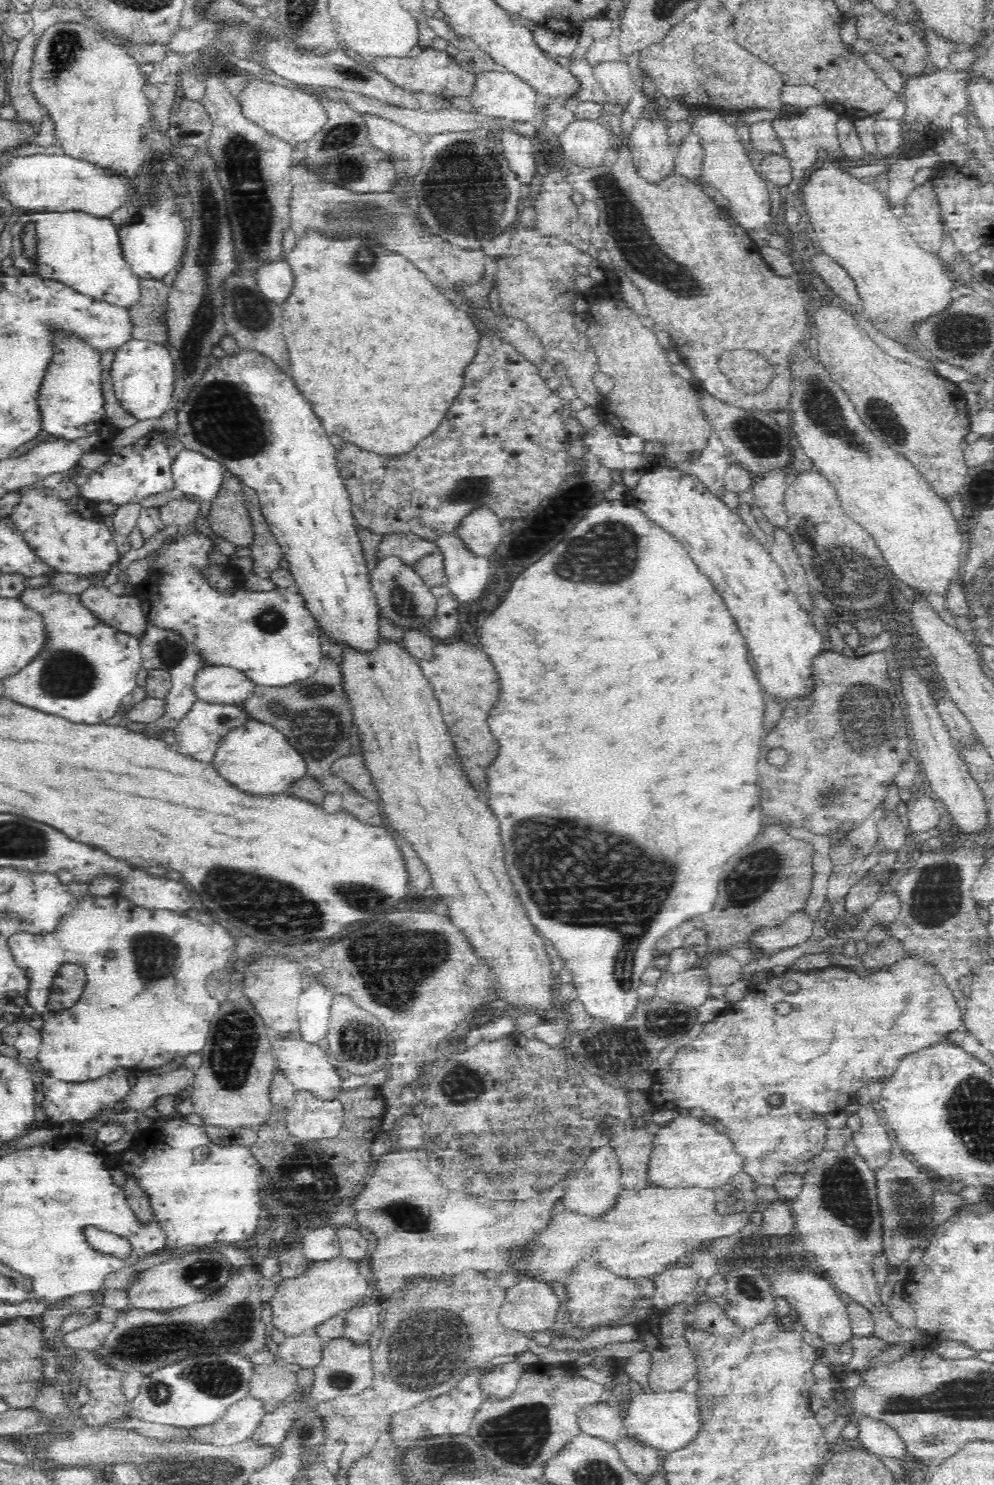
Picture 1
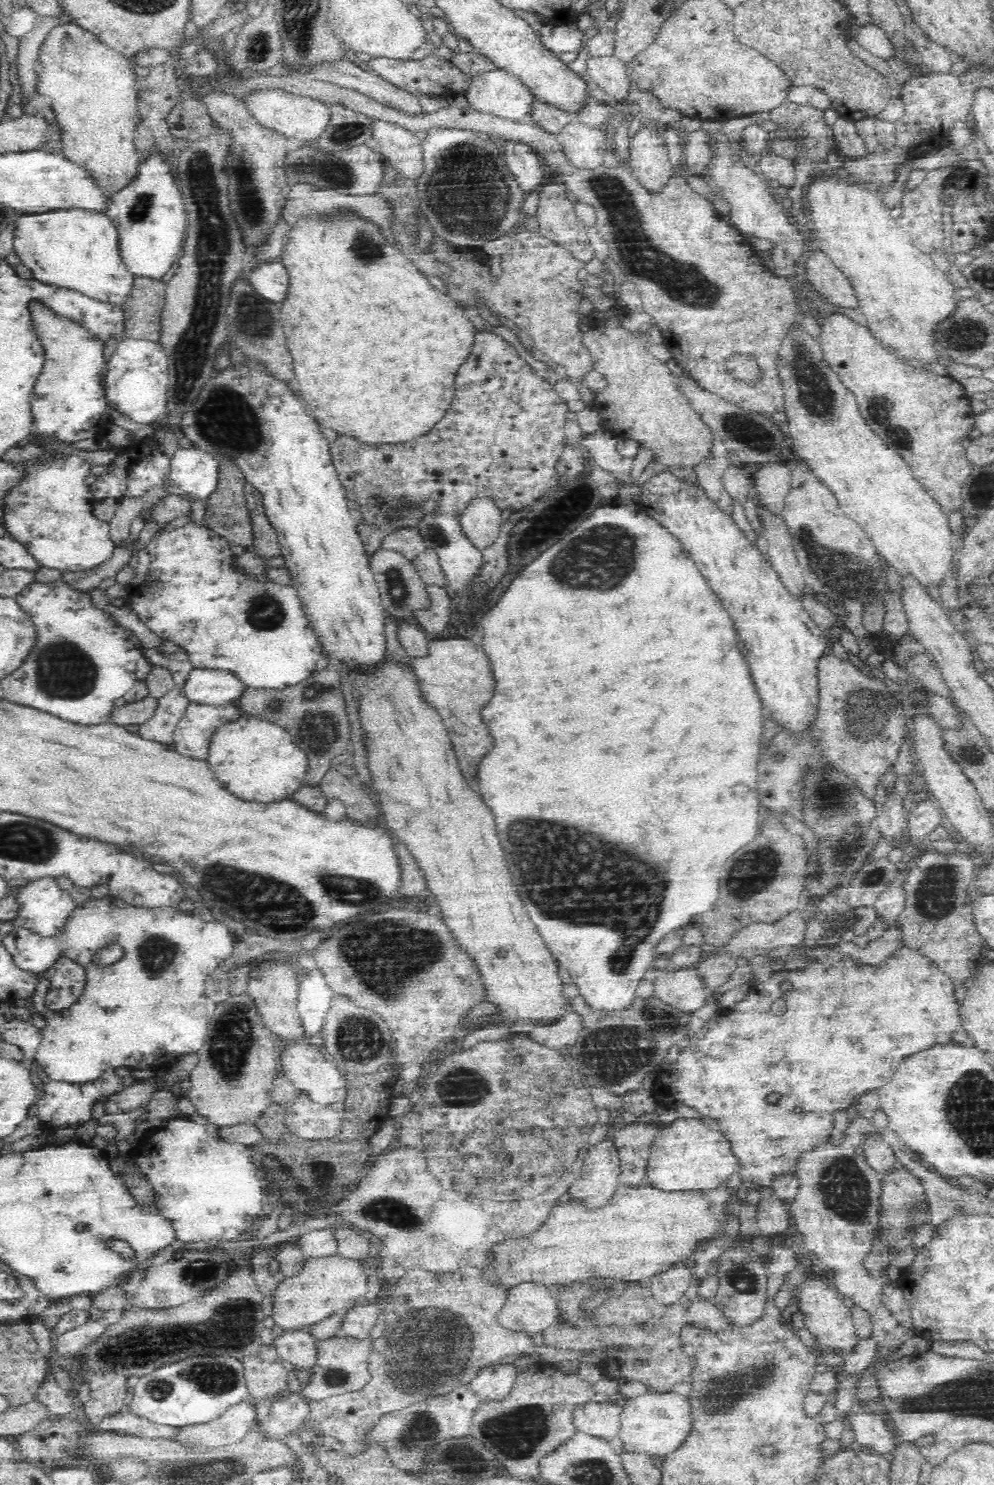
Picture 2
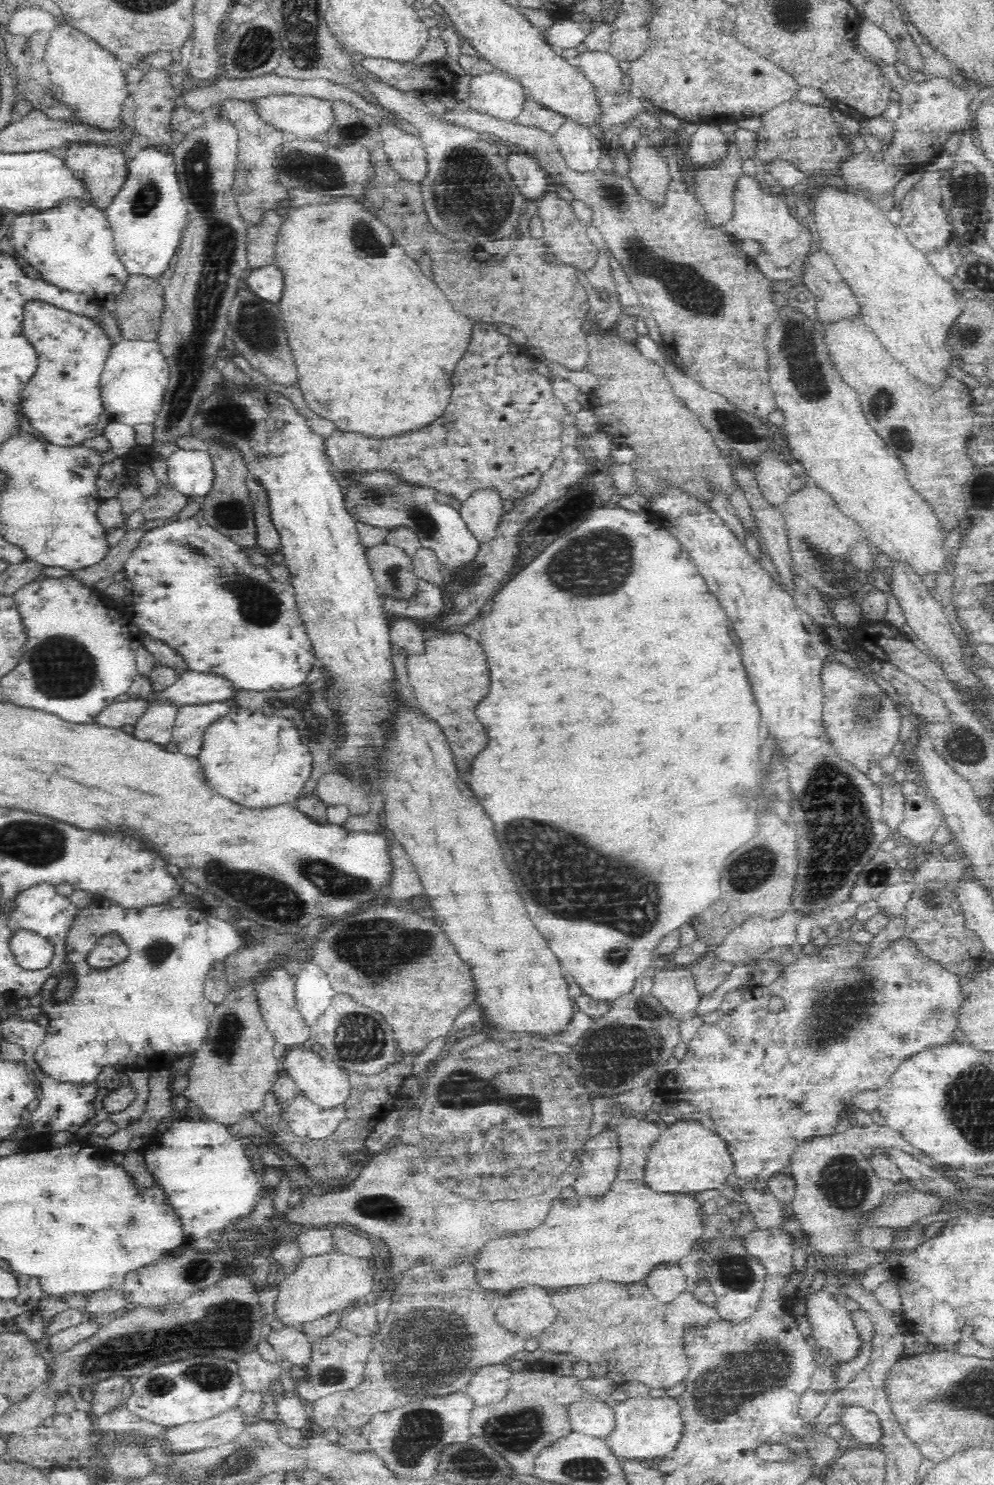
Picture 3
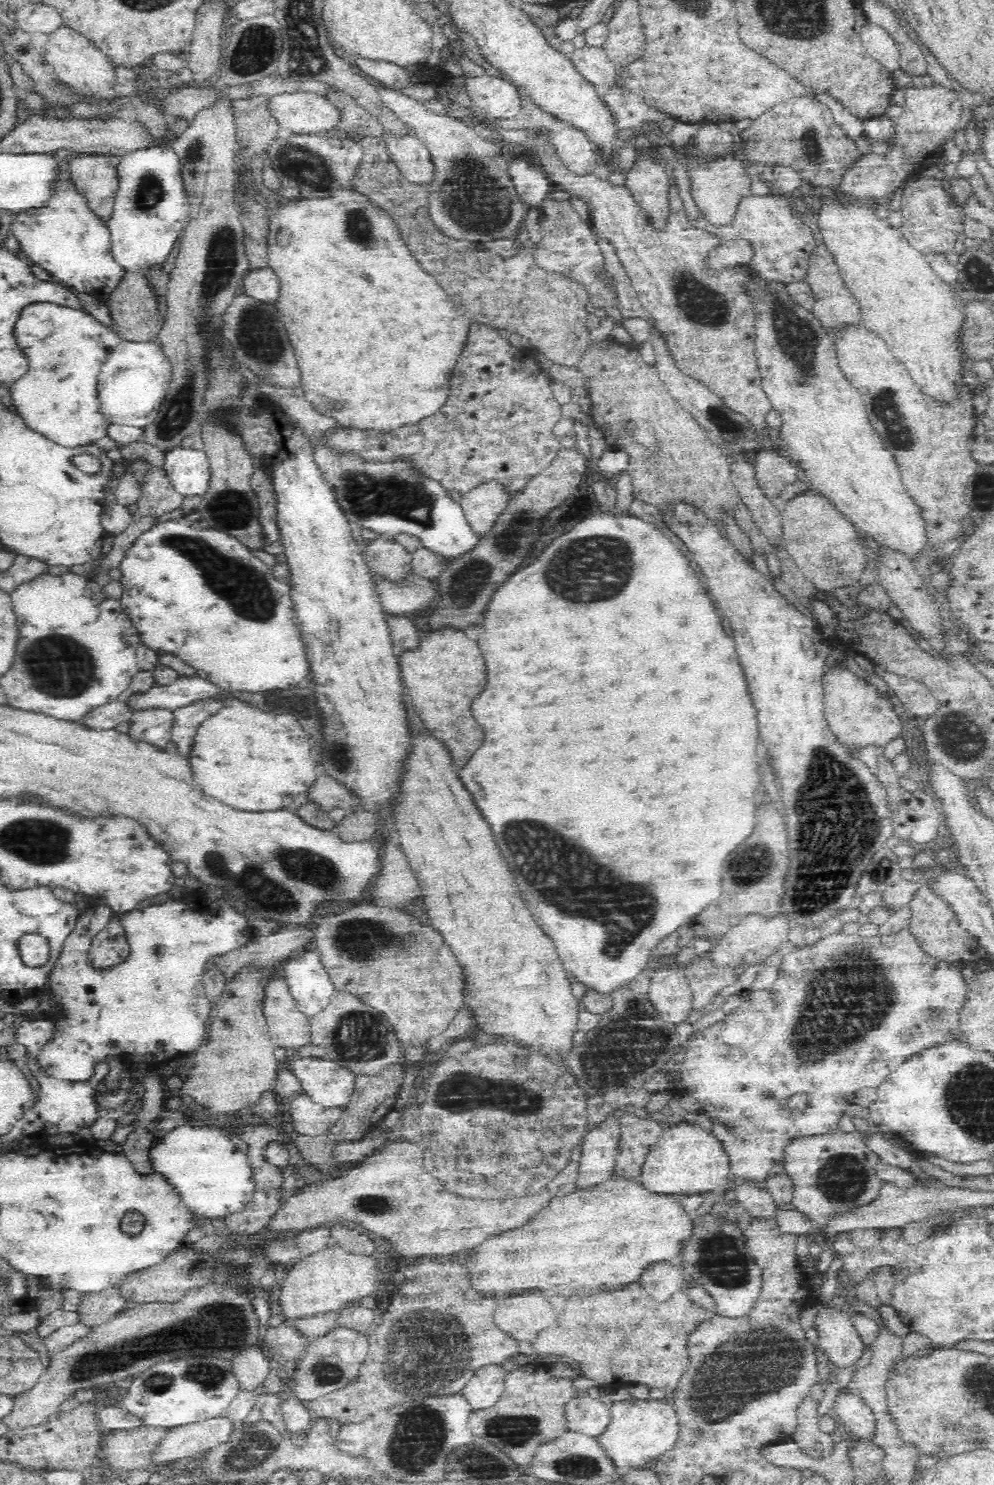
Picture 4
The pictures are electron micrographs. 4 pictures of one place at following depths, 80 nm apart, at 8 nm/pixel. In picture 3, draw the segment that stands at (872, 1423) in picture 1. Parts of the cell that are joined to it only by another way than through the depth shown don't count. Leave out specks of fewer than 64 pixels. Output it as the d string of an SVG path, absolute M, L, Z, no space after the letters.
M847 1405L841 1408L838 1416L838 1422L851 1434L853 1443L882 1448L879 1444L882 1428L874 1412L862 1405Z

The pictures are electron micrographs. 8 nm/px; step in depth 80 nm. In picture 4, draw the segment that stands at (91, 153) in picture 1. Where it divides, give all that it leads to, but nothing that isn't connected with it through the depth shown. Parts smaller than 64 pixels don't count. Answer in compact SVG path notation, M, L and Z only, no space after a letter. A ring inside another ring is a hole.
M62 26L48 35L44 48L43 60L52 66L58 81L70 85L80 96L98 97L110 104L116 100L116 72L112 70L112 62L106 54L100 52L94 42L74 30ZM74 153L65 165L90 210L105 226L112 218L115 190L118 188L116 161L116 158L104 154Z

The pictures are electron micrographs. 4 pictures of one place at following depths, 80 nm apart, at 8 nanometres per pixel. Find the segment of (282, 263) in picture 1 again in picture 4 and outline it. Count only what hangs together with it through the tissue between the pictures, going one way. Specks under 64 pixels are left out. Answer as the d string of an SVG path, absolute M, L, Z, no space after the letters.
M270 267L251 269L243 279L244 293L254 300L275 304L279 297L279 281Z

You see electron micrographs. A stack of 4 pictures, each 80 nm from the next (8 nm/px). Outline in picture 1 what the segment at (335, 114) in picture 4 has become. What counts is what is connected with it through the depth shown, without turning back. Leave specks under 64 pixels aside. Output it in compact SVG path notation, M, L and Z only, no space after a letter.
M259 78L249 80L237 97L246 117L253 120L260 128L276 134L283 140L310 141L328 122L328 113L324 105L314 95Z

